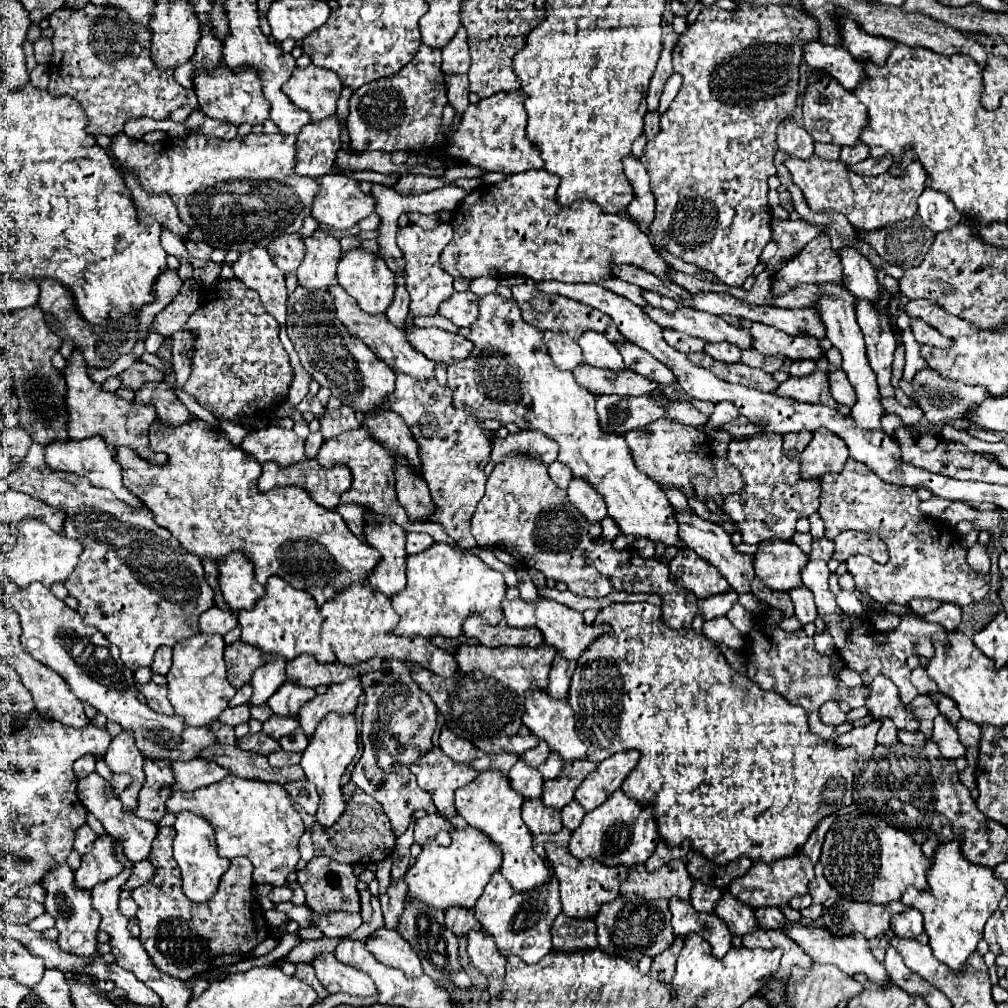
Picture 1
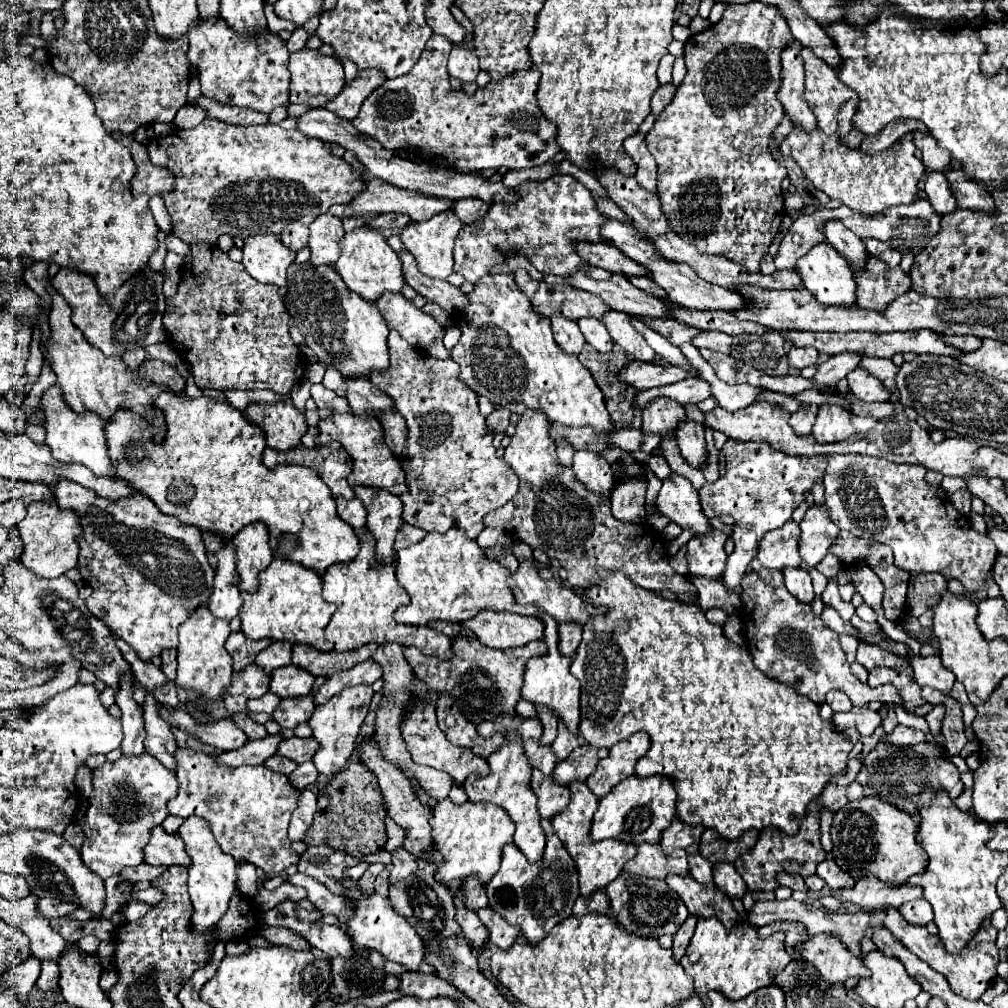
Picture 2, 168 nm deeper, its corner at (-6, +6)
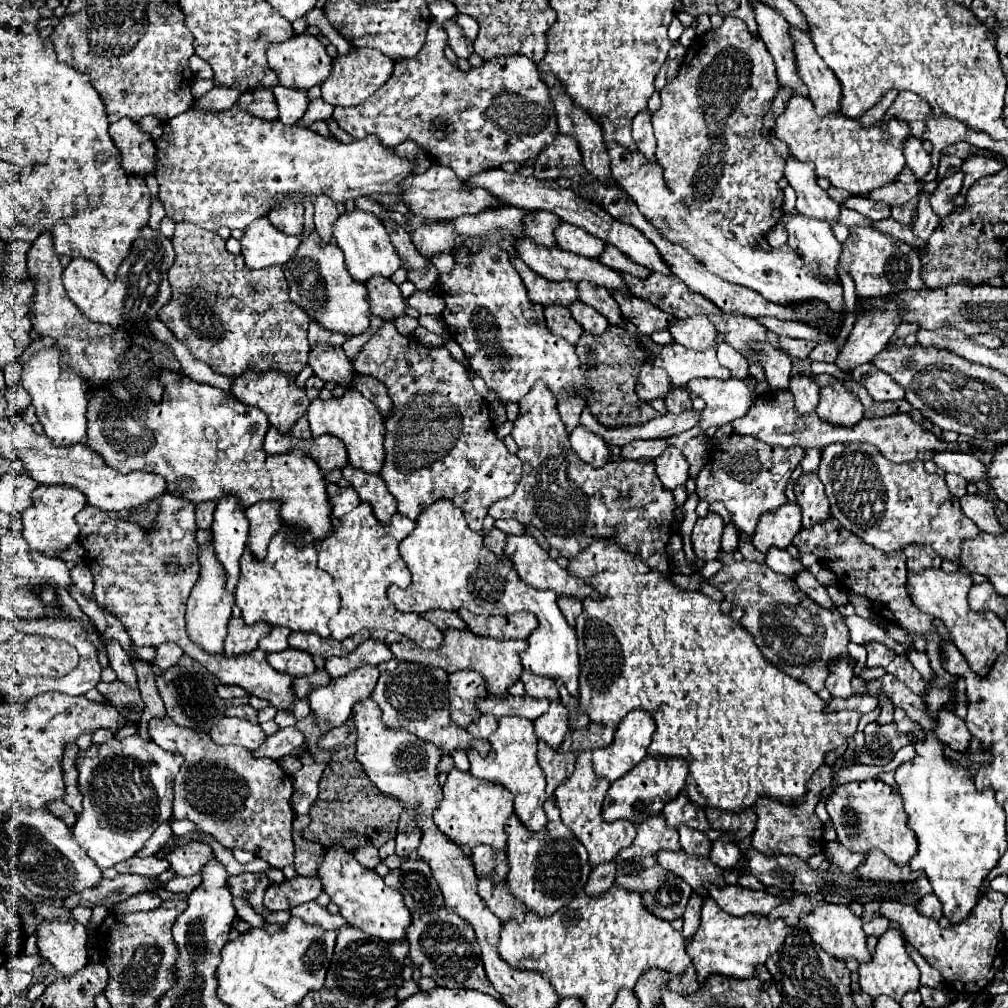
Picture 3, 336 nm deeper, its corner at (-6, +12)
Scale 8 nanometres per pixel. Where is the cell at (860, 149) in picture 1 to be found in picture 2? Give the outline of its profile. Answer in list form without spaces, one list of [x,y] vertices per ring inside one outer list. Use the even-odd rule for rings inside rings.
[[[900,120],[900,122],[890,122],[878,136],[874,138],[864,138],[860,150],[862,152],[880,152],[880,150],[886,150],[890,148],[902,134],[910,132],[910,130],[918,130],[922,134],[928,134],[928,128],[922,126],[920,120]]]

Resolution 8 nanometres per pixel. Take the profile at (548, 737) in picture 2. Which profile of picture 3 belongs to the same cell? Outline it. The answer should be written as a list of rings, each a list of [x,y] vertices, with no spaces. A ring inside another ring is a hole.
[[[522,672],[520,680],[524,682],[526,686],[526,694],[530,698],[536,698],[536,700],[550,700],[550,702],[558,702],[558,690],[556,690],[556,682],[550,680],[550,678],[542,678],[542,676],[534,676],[530,672]]]

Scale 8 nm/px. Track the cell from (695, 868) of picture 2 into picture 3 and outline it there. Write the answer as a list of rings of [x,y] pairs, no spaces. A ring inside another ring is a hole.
[[[682,826],[678,828],[678,834],[680,834],[680,846],[688,856],[710,856],[712,842],[704,832]]]

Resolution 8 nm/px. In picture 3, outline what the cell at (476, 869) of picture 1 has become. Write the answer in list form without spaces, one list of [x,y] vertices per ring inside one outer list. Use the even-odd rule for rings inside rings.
[[[454,768],[448,774],[446,784],[442,786],[442,794],[444,798],[434,812],[434,822],[448,840],[466,848],[486,844],[494,850],[504,850],[504,824],[514,814],[514,796],[506,788],[500,788],[498,784],[488,784],[484,780],[476,780],[470,776],[470,772],[460,772]]]

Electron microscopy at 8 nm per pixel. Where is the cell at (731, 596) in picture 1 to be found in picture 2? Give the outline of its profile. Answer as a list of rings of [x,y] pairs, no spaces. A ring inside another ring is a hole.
[[[726,440],[724,448],[724,474],[712,484],[704,484],[698,490],[700,506],[708,518],[728,514],[736,520],[736,528],[732,532],[734,552],[728,556],[728,564],[724,570],[724,586],[734,590],[746,566],[756,556],[760,538],[774,528],[784,526],[792,518],[792,512],[804,502],[804,492],[812,488],[814,482],[820,482],[826,470],[826,456],[788,456],[780,450],[764,442],[736,442]]]

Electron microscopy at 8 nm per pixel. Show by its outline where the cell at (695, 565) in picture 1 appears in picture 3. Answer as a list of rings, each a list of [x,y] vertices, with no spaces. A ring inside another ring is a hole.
[[[708,514],[704,518],[698,518],[692,530],[692,548],[702,562],[718,558],[722,530],[724,530],[724,520],[718,514]]]

